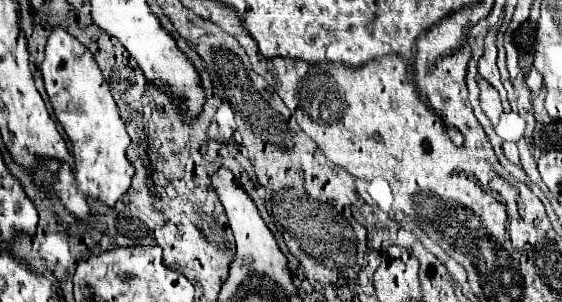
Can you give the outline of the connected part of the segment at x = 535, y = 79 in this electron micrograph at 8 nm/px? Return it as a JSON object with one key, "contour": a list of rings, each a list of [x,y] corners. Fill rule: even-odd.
{"contour":[[[532,68],[530,74],[528,74],[528,78],[526,78],[526,84],[532,90],[532,96],[536,96],[538,90],[540,90],[540,86],[542,86],[542,74],[536,68]]]}

